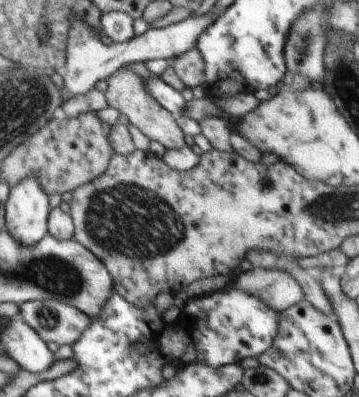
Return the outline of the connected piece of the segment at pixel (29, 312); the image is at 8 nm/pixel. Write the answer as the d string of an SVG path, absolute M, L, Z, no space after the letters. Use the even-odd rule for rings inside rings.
M31 300L19 305L21 317L46 343L73 346L90 326L89 317L76 307L50 300Z

